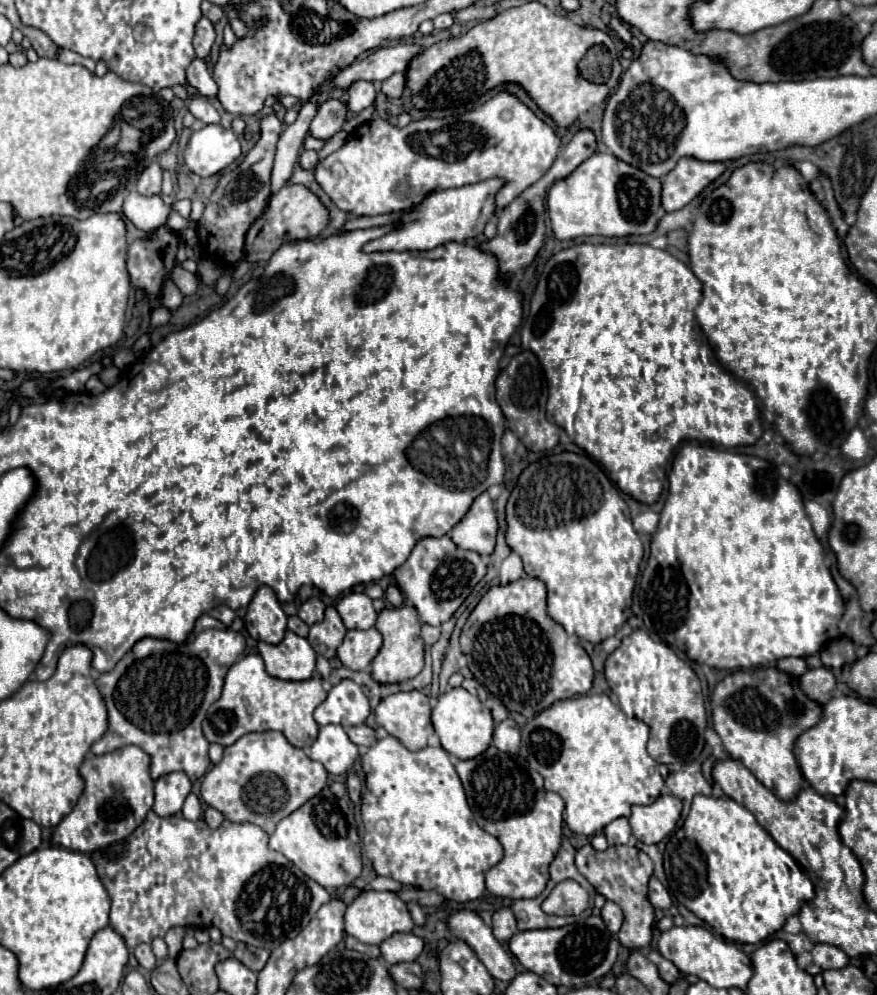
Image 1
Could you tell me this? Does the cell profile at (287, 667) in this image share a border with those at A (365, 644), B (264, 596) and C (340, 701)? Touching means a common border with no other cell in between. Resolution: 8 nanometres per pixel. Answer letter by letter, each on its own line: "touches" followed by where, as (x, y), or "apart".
A: apart
B: touches (271, 643)
C: apart

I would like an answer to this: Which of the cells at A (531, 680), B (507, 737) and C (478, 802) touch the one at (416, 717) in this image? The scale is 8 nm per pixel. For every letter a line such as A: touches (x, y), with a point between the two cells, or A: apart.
A: apart
B: apart
C: apart

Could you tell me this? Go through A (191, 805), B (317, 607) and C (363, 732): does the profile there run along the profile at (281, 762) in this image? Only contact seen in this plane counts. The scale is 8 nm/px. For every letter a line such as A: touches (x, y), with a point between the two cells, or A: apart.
A: touches (200, 799)
B: apart
C: apart

